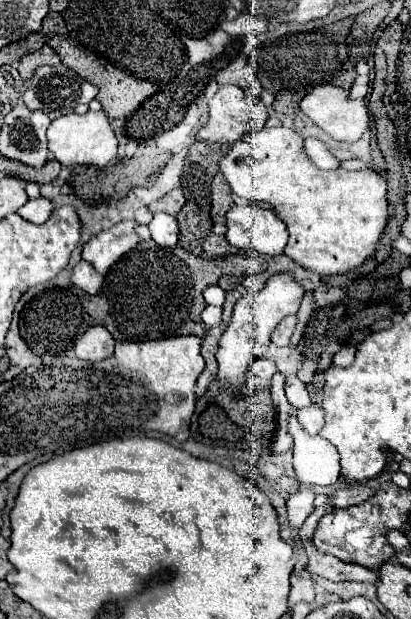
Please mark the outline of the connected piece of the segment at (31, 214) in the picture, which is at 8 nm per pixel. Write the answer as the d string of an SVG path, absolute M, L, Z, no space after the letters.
M34 199L34 201L28 201L26 205L22 205L18 209L18 215L30 223L36 223L36 225L42 225L48 221L52 213L52 203L48 199Z

